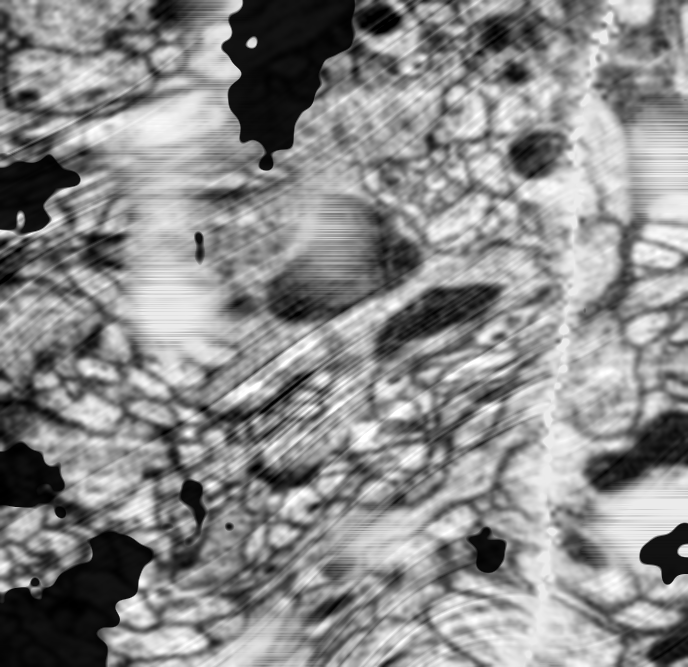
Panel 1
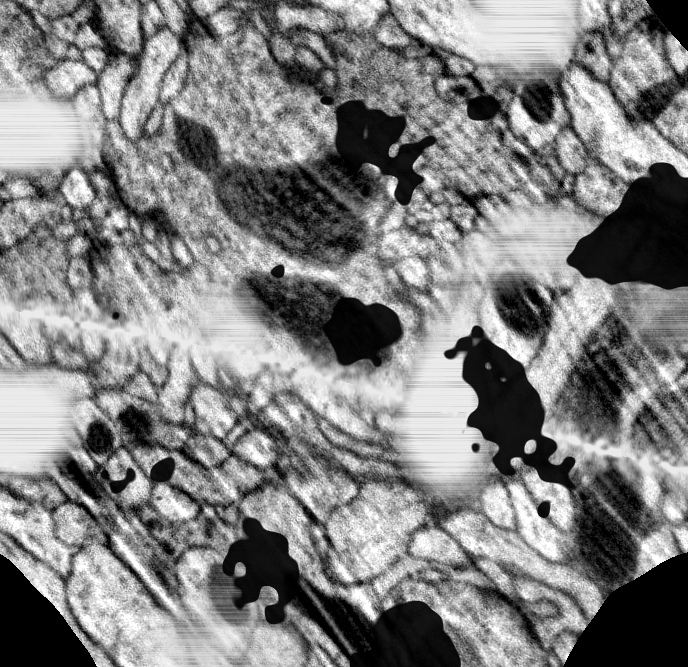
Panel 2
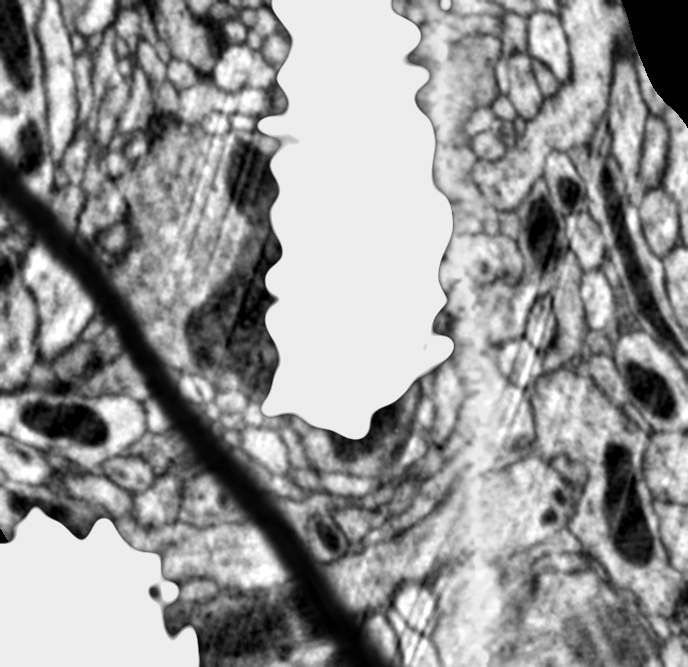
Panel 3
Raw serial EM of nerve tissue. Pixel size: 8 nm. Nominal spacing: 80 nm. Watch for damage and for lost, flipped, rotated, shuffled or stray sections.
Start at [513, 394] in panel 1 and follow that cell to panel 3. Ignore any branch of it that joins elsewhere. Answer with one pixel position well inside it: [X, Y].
[572, 326]

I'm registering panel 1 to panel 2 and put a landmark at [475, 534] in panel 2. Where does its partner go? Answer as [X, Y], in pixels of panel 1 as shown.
[672, 287]

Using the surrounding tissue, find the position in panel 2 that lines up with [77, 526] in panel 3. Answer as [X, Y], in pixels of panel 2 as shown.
[637, 139]

